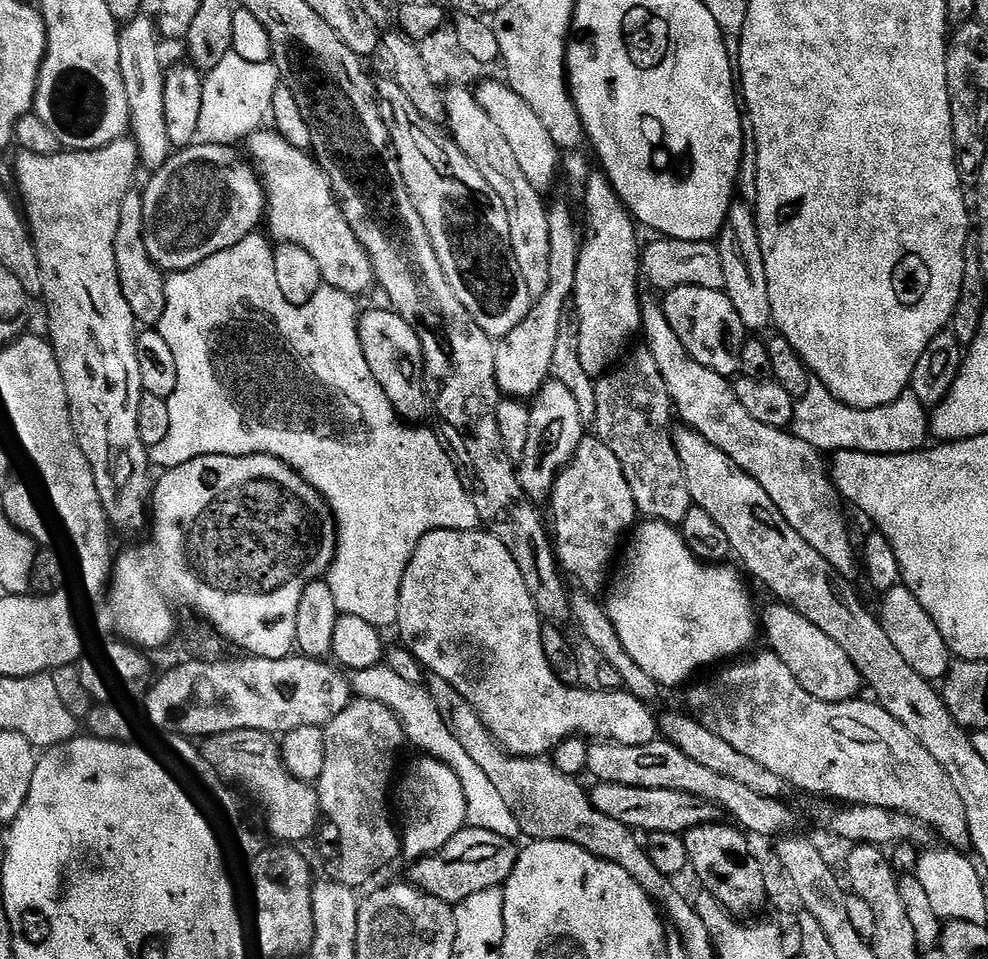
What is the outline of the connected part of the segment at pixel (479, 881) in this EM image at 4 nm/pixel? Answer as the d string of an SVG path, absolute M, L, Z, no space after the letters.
M466 826L446 846L430 856L421 856L412 868L411 883L429 895L437 896L453 906L463 905L466 898L482 894L482 890L507 885L512 872L521 860L521 849L516 849L515 839Z

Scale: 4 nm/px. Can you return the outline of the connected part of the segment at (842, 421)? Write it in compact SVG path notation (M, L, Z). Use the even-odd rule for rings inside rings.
M815 381L812 390L797 401L790 430L794 436L810 442L826 454L862 452L896 456L921 451L927 445L930 438L930 414L918 396L910 390L886 406L856 409L846 406L832 395L828 387Z

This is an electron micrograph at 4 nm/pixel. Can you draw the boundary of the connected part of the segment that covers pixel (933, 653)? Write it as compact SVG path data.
M903 586L883 593L881 600L884 601L881 602L880 608L878 607L880 624L886 630L886 634L890 634L894 646L898 646L902 658L906 658L906 662L910 662L910 667L918 670L922 678L933 682L943 681L954 663L954 657L948 651L948 644L942 638L938 626L934 626L934 618L926 614L922 602L918 602L918 598L914 598L909 588Z

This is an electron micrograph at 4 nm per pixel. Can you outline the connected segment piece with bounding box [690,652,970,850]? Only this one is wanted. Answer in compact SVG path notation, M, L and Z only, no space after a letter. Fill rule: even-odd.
M773 652L747 660L727 665L714 684L702 682L691 690L691 711L698 714L704 727L726 738L734 750L742 750L742 754L762 762L766 770L786 778L793 789L801 788L816 796L833 796L836 800L844 800L840 802L848 806L869 804L893 808L895 812L905 812L935 831L937 828L953 849L964 850L969 847L966 806L958 796L950 774L946 774L946 770L942 770L942 766L930 758L918 738L914 738L914 734L910 734L910 730L906 730L898 718L891 716L875 702L867 704L864 698L837 704L822 702L803 687L793 671Z

